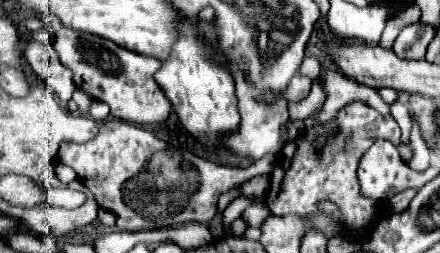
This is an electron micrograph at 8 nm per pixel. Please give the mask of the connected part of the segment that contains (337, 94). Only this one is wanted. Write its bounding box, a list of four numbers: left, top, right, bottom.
[316,69,390,123]

